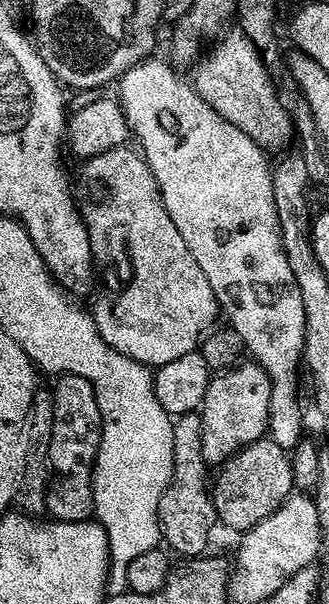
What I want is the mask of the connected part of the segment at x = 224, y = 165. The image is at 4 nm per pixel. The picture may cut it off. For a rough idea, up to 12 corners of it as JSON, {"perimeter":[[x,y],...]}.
{"perimeter":[[153,55],[118,78],[162,203],[300,441],[306,311],[269,154]]}

